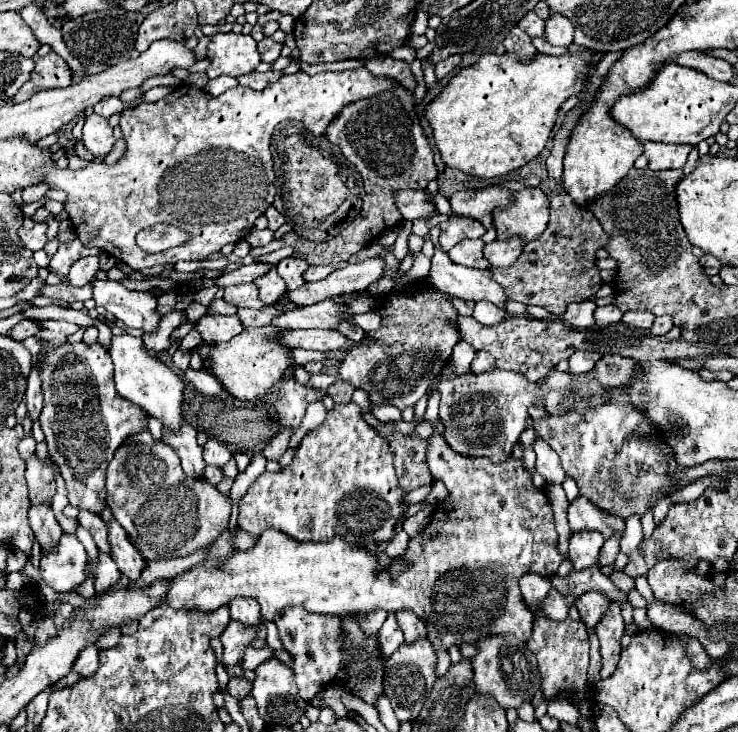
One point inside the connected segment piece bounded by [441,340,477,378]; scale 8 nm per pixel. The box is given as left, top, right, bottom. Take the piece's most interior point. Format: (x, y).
(463, 353)

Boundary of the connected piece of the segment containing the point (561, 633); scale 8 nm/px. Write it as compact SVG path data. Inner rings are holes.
M537 618L533 624L533 634L527 640L527 648L539 660L541 690L545 692L547 700L555 698L557 694L565 694L573 702L585 698L585 674L589 666L589 636L587 636L587 626L581 620L567 618L563 622L553 622L547 618Z

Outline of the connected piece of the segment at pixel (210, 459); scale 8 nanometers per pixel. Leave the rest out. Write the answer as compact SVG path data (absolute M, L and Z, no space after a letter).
M207 440L203 446L203 458L211 466L225 466L231 460L231 452L217 440Z

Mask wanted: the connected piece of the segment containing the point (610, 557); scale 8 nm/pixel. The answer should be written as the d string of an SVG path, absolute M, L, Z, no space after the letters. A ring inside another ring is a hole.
M611 536L609 540L605 540L605 544L601 548L601 556L599 556L599 566L609 566L615 562L615 558L619 554L619 538L621 536Z

